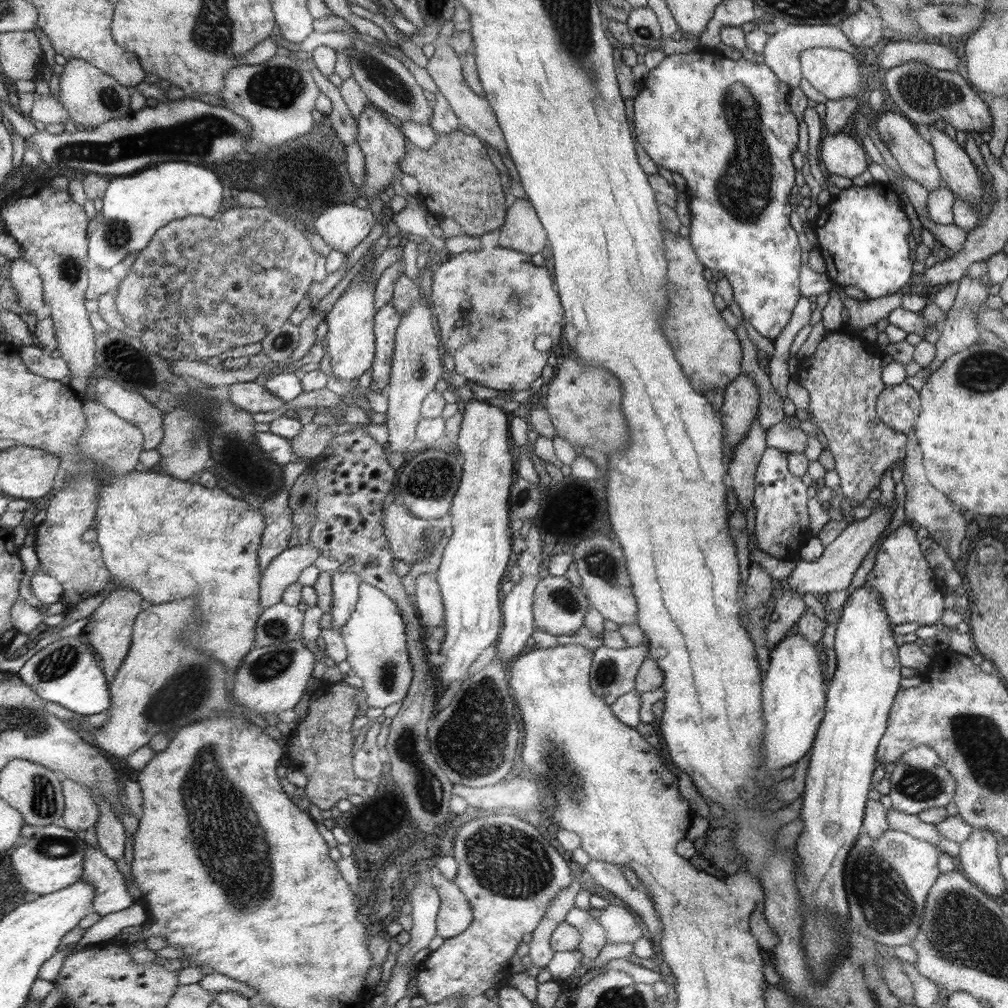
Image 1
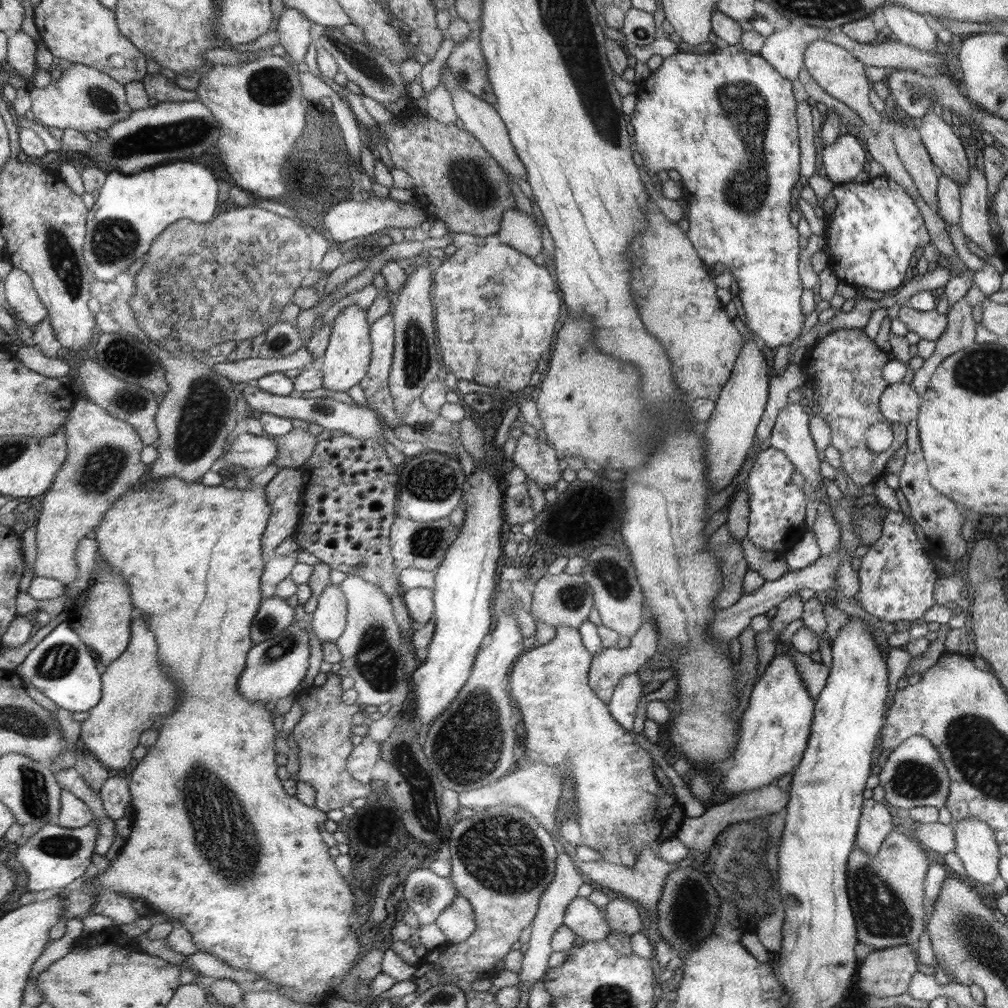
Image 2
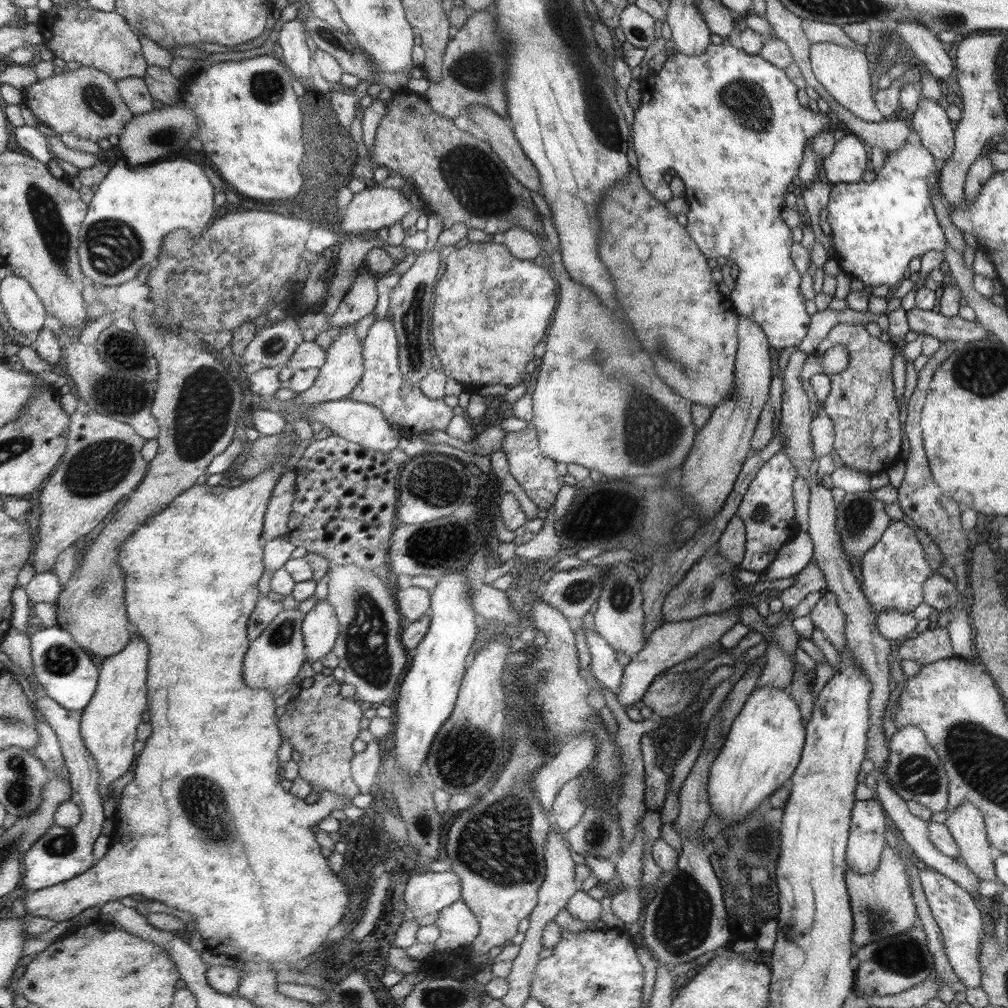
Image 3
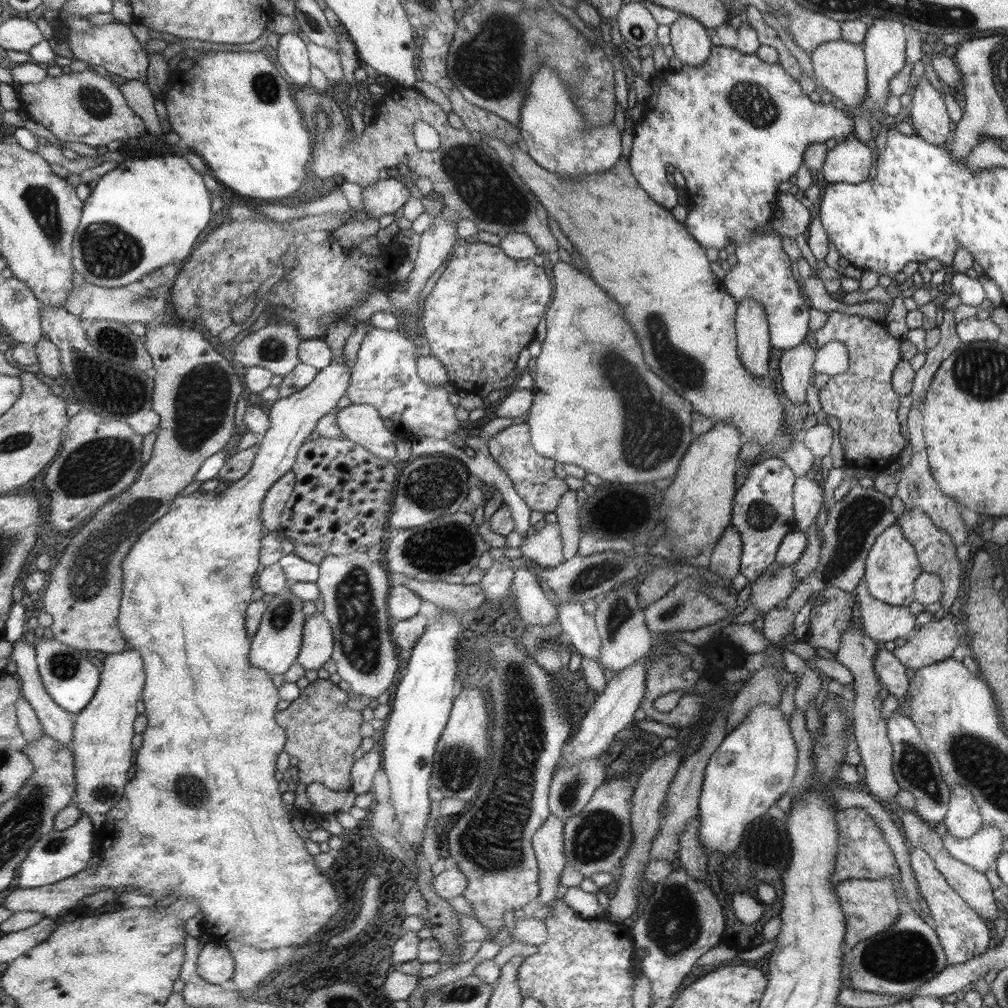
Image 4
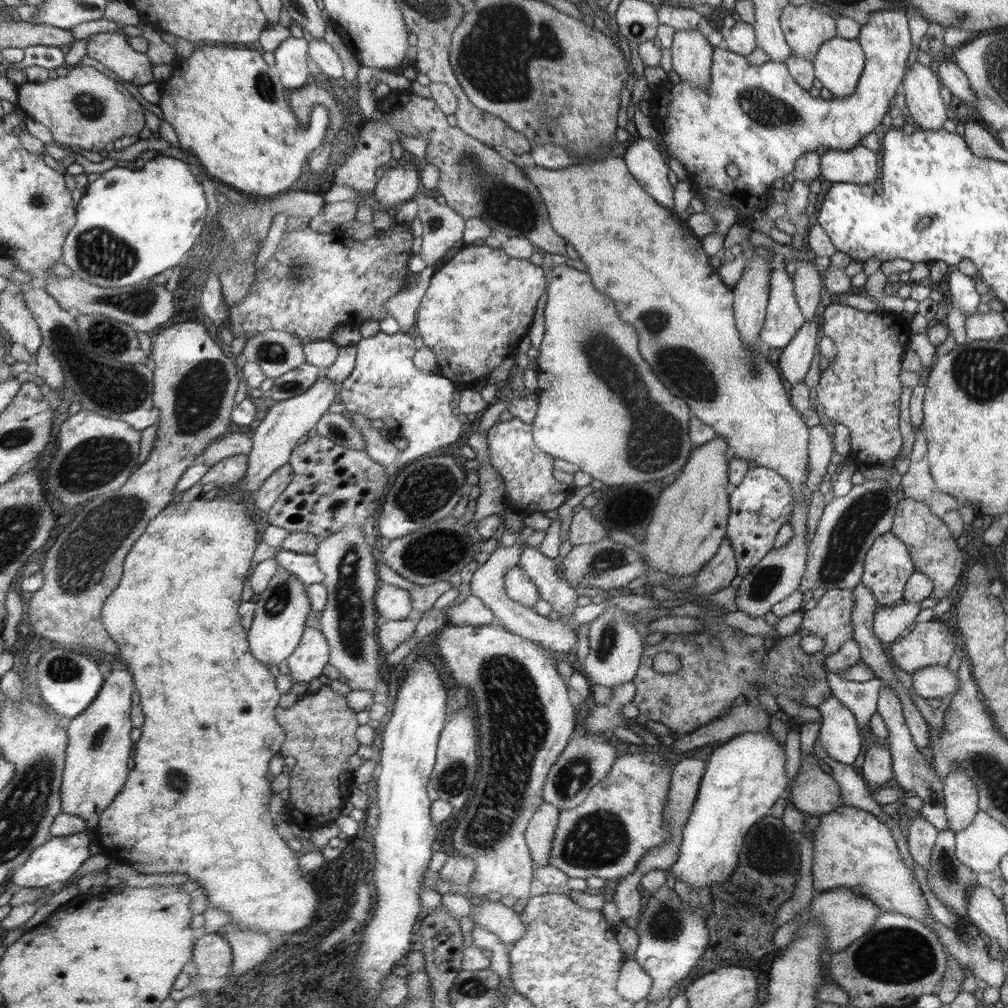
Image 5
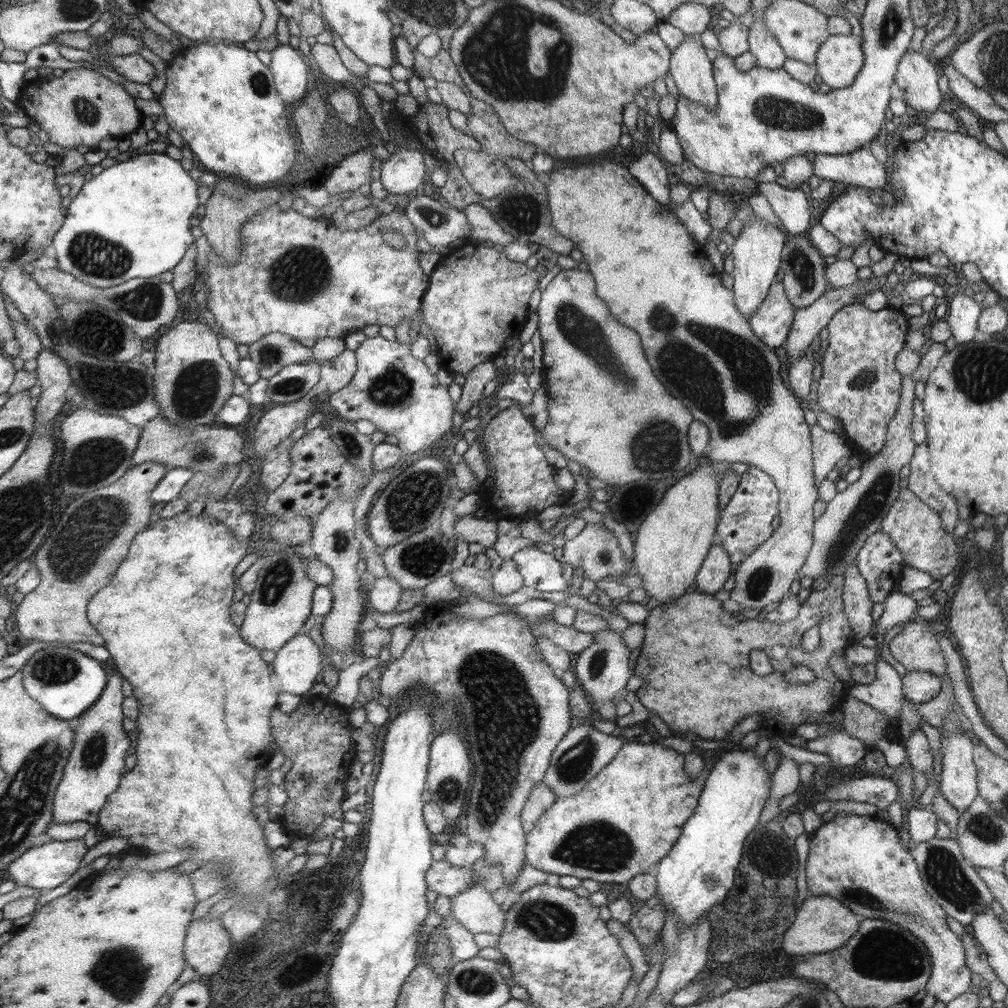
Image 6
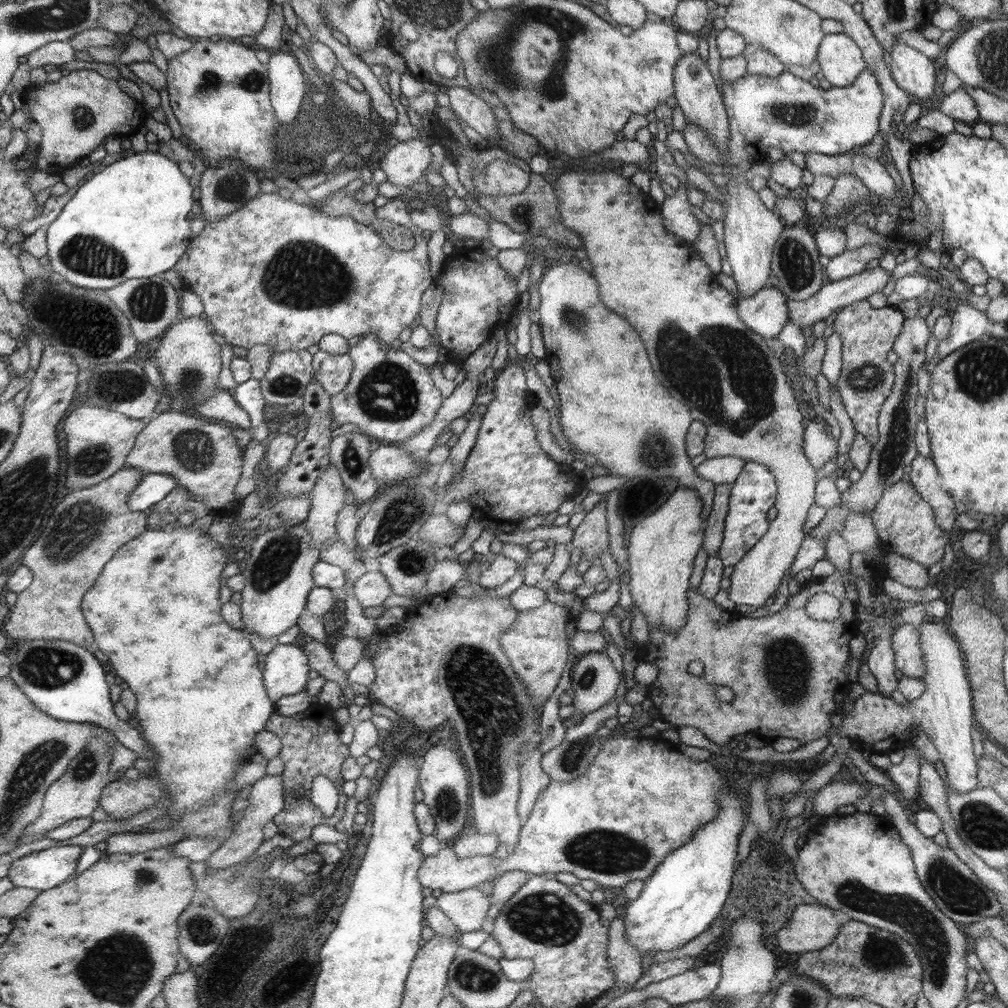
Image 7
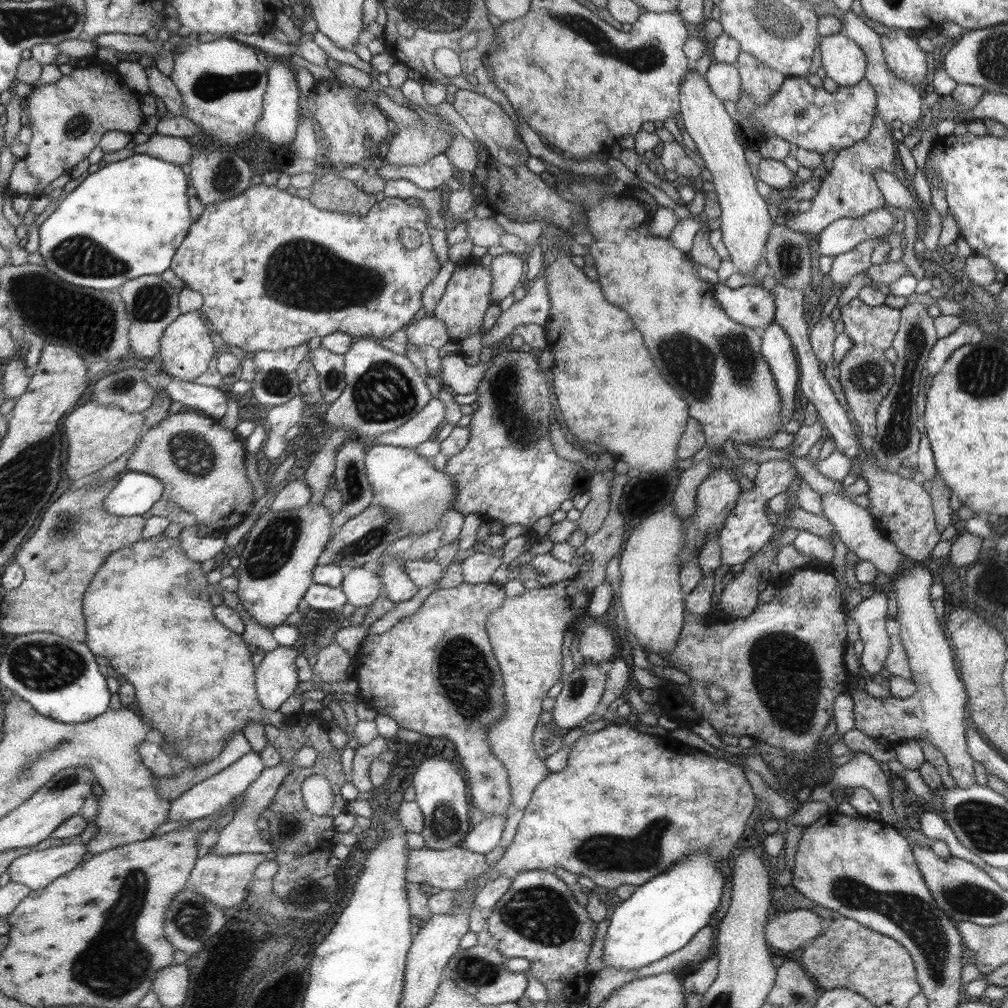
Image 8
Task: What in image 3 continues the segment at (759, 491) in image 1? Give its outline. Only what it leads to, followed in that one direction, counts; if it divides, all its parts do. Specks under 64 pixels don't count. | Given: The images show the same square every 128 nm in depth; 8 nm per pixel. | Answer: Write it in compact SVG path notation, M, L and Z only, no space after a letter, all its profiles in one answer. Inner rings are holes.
M776 452L752 480L736 514L744 520L747 528L746 554L740 570L748 570L763 575L778 558L785 543L800 531L795 519L792 482L798 476L791 458L785 452Z

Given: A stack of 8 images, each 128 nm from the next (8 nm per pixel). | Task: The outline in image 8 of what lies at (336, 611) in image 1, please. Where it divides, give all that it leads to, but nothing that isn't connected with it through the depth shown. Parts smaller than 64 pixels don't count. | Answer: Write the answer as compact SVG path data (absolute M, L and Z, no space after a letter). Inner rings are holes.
M281 646L267 652L257 670L257 697L266 712L276 712L291 697L300 680L296 673L296 658L300 652Z

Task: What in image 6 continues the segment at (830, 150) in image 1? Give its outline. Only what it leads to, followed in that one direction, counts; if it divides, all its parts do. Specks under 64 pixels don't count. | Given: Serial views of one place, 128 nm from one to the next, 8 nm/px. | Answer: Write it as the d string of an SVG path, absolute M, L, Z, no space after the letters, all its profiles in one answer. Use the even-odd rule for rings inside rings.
M855 149L844 155L817 154L813 165L815 175L824 180L864 188L888 188L886 168L866 150Z

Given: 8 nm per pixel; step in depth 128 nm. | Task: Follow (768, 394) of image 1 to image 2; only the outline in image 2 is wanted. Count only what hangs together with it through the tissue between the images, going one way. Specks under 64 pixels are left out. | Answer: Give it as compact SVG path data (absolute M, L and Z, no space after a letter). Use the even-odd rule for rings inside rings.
M790 363L781 375L773 374L770 382L770 394L768 395L766 414L760 421L756 432L756 439L762 443L771 438L772 430L776 426L780 411L786 407L788 392L807 383L807 375L800 365Z

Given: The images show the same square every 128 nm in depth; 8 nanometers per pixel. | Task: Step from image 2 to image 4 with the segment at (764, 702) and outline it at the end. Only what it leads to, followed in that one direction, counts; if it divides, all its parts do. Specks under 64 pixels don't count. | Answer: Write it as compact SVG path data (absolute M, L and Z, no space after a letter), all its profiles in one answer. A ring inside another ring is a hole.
M761 704L756 708L750 710L748 718L742 720L738 726L735 726L726 738L721 742L721 745L718 747L718 750L711 756L710 762L705 770L705 775L703 778L703 787L701 792L701 797L699 800L699 812L701 816L700 823L700 834L699 839L701 843L709 850L709 856L712 853L717 855L730 854L734 852L735 848L739 847L740 841L743 839L744 831L747 828L747 824L750 824L754 819L758 819L759 816L766 814L767 810L773 804L776 804L776 801L790 788L792 785L792 780L794 778L796 767L797 767L797 758L798 758L798 749L796 746L796 741L792 736L789 722L782 716L782 712L776 708L772 708L772 705Z

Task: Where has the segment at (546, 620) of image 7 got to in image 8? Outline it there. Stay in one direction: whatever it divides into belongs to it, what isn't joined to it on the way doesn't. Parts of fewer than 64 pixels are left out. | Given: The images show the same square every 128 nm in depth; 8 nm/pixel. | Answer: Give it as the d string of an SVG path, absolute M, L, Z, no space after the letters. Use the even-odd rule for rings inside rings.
M554 421L554 428L552 428L552 447L556 450L556 453L565 460L574 461L578 463L581 468L593 476L604 476L608 482L615 481L614 485L610 486L610 510L609 515L604 521L603 527L599 532L594 534L586 534L585 547L588 550L592 550L592 558L588 563L591 566L590 570L586 573L579 572L576 578L572 580L566 580L558 584L550 584L544 586L541 589L527 589L518 596L508 596L496 612L493 612L489 616L487 625L487 632L492 646L494 646L495 656L501 666L505 680L505 701L507 702L506 713L501 720L496 722L496 726L492 726L492 732L487 734L488 742L492 744L493 752L496 752L496 756L503 762L504 766L508 768L509 772L509 783L513 790L513 808L514 810L524 810L528 804L531 803L532 795L535 794L536 787L543 782L549 775L546 761L542 760L537 753L534 743L535 728L538 726L538 719L542 714L542 702L548 696L550 688L560 680L562 676L562 642L564 642L564 634L568 630L568 626L572 624L572 620L580 614L586 614L584 610L589 607L591 601L591 592L593 588L600 586L605 583L606 580L606 564L612 560L612 557L618 553L618 550L622 548L622 542L626 539L626 521L623 516L620 515L618 510L618 504L620 504L622 490L624 490L625 484L630 480L628 475L616 476L612 465L601 465L598 461L590 459L590 454L582 452L578 448L574 447L574 444L566 441L565 434L559 430Z

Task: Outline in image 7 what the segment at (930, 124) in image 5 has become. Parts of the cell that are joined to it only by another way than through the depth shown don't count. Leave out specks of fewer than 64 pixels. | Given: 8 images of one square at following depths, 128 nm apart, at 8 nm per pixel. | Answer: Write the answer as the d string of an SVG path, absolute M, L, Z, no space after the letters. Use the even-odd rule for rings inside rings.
M902 41L893 46L887 59L888 69L896 85L915 102L929 105L928 98L934 96L936 86L936 68L932 60Z

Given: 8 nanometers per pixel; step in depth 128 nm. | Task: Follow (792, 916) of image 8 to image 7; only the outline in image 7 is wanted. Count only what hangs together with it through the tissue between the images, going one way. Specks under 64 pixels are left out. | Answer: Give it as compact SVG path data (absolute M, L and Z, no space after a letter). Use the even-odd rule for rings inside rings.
M816 904L800 905L793 918L776 933L779 946L789 954L805 954L830 947L840 936L834 909Z

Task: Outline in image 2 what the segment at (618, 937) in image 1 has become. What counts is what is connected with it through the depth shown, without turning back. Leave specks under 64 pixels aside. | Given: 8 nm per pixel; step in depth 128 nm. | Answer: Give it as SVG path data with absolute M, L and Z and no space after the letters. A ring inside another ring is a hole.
M625 897L612 900L606 906L606 923L612 933L626 933L630 937L642 928L640 912L632 900Z

